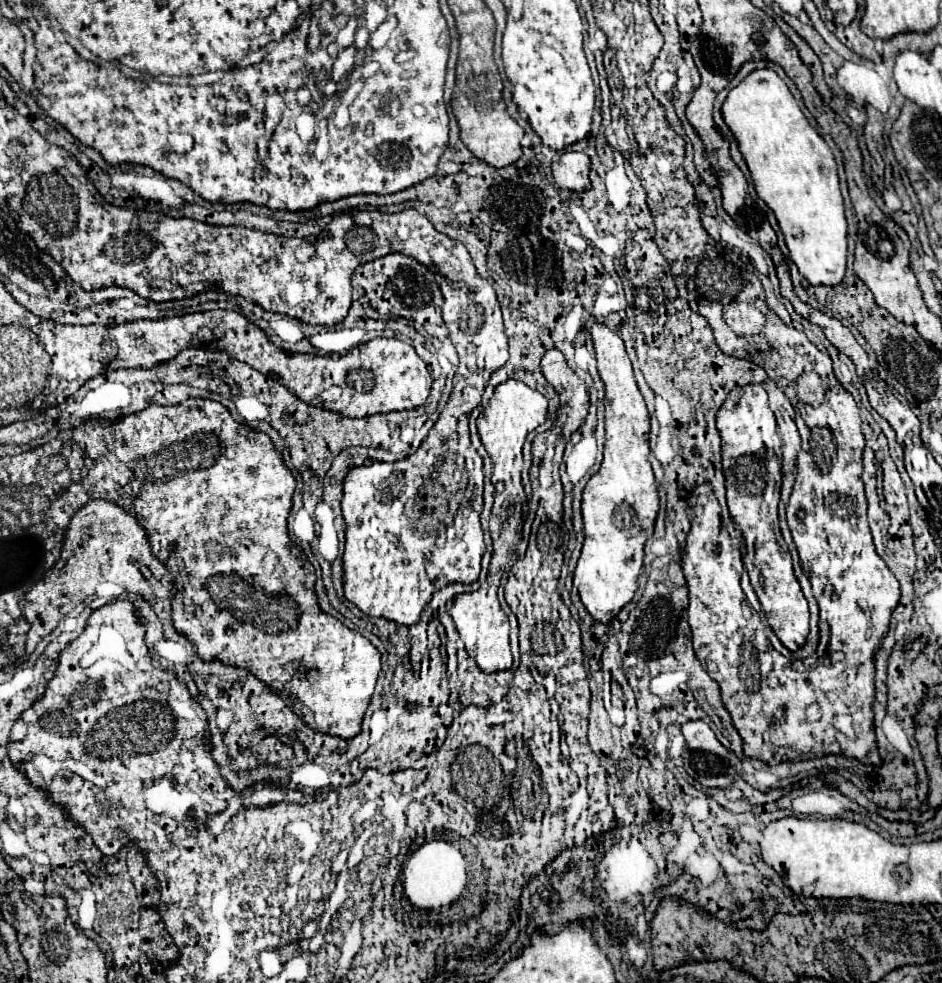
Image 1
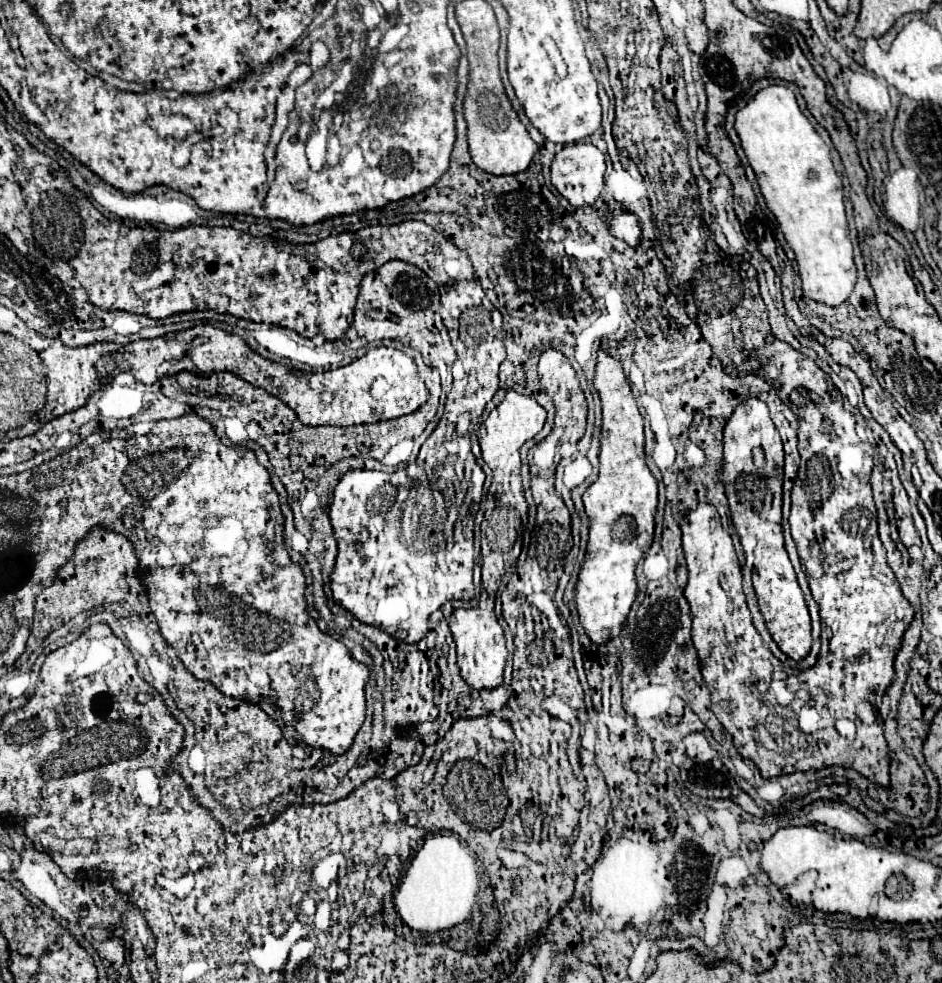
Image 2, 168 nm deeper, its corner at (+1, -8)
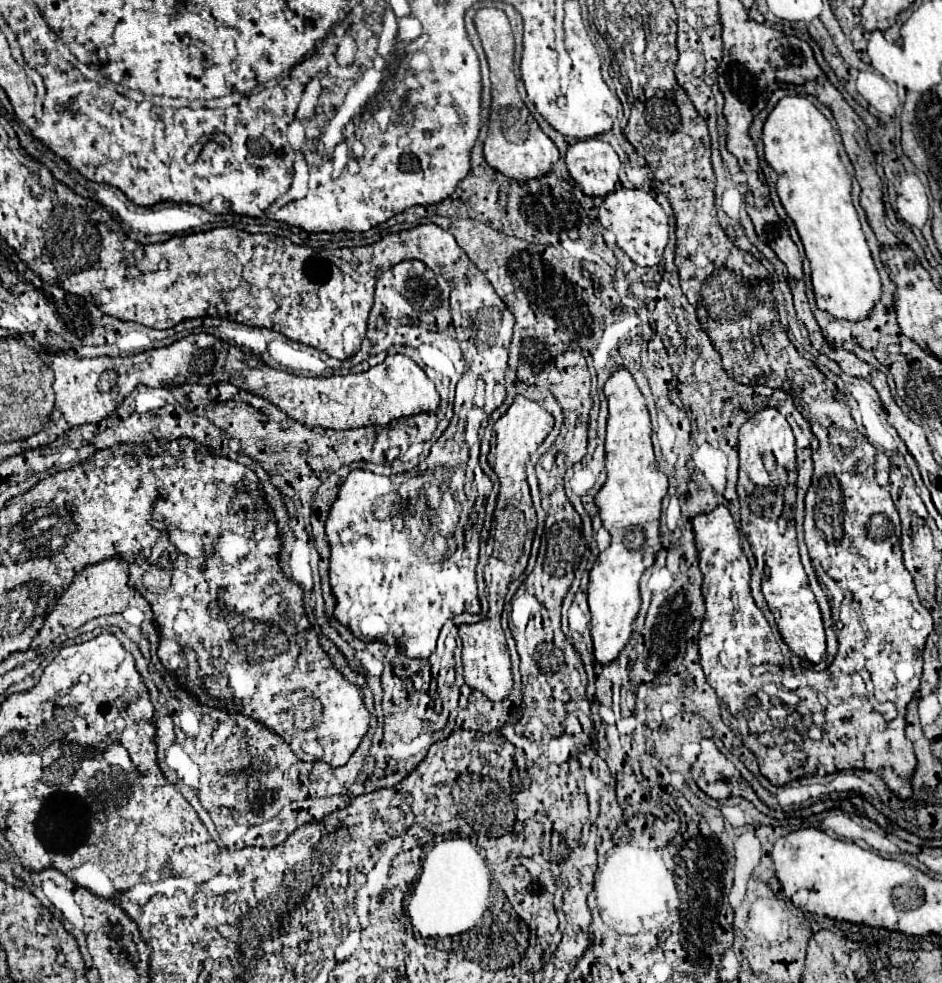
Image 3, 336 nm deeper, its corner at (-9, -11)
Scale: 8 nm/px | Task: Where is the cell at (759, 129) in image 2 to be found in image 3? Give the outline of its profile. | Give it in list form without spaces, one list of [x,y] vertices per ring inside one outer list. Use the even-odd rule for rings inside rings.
[[[785,96],[769,112],[763,124],[761,140],[763,140],[767,164],[779,174],[775,186],[781,204],[789,214],[789,218],[793,220],[799,238],[805,246],[805,254],[811,262],[811,280],[813,280],[813,294],[817,300],[817,308],[829,312],[833,318],[863,320],[873,308],[873,304],[879,300],[881,280],[873,264],[869,246],[865,242],[865,234],[861,230],[857,210],[853,208],[851,202],[851,176],[847,174],[839,158],[829,120],[805,96]]]

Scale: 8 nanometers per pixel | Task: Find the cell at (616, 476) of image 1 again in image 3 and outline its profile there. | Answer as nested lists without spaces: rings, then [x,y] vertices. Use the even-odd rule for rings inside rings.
[[[619,368],[603,388],[609,404],[609,420],[607,420],[607,440],[605,440],[605,466],[607,466],[607,480],[603,488],[595,496],[595,506],[599,508],[599,516],[603,526],[611,534],[611,544],[603,550],[589,574],[589,610],[591,610],[591,636],[595,648],[595,660],[601,664],[613,662],[623,646],[629,642],[633,632],[633,622],[639,614],[641,594],[639,594],[639,580],[641,574],[653,566],[657,552],[661,550],[659,540],[659,518],[661,518],[661,500],[667,494],[667,476],[659,470],[653,446],[651,446],[651,422],[649,410],[645,406],[645,398],[639,392],[633,376],[629,370]]]

